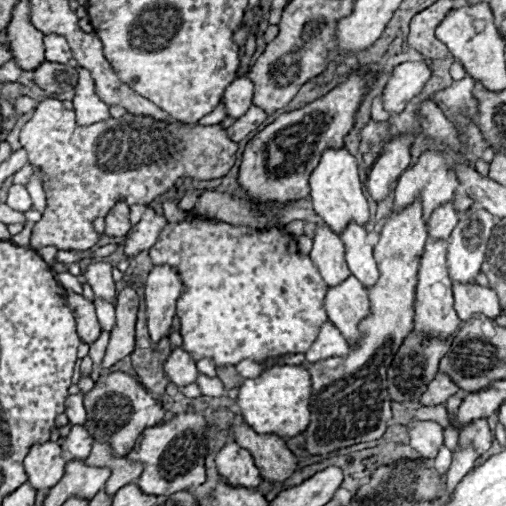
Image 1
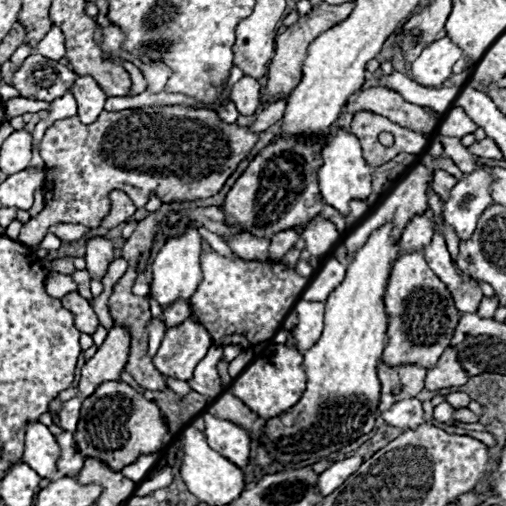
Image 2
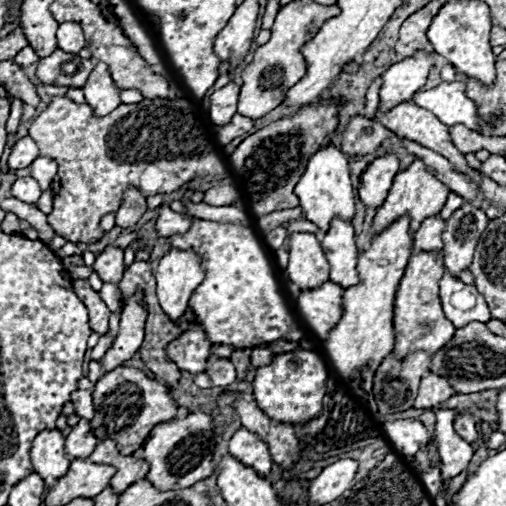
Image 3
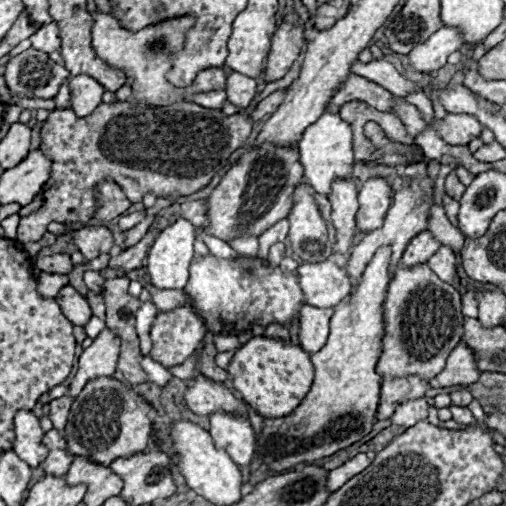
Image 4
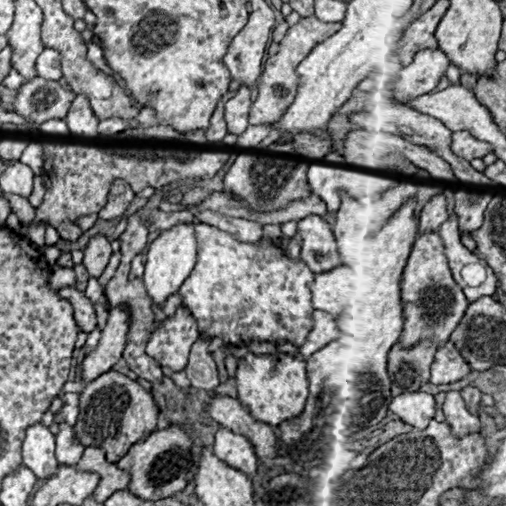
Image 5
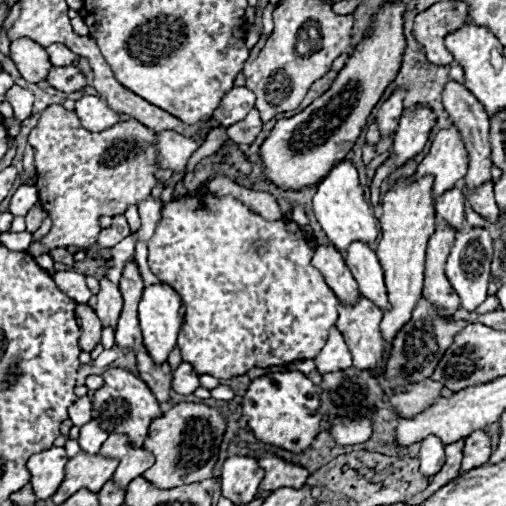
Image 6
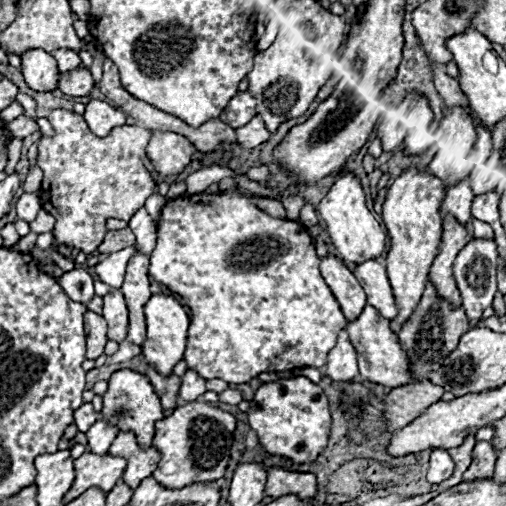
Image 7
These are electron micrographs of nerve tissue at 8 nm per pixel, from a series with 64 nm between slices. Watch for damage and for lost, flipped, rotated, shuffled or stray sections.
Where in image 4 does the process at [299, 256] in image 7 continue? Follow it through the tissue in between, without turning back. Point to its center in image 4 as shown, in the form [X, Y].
[232, 295]

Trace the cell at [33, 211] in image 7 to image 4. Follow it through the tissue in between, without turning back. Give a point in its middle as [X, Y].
[20, 186]

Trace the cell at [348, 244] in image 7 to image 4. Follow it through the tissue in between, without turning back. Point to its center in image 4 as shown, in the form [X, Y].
[327, 153]

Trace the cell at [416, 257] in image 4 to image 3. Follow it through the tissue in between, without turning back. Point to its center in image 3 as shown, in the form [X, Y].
[429, 238]

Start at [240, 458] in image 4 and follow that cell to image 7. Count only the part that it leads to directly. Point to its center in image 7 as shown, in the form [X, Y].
[248, 484]

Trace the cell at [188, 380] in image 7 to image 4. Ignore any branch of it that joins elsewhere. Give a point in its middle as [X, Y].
[176, 334]

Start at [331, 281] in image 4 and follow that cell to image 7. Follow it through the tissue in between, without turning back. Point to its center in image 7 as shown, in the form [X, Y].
[382, 360]

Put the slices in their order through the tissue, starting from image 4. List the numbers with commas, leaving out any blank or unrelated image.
4, 2, 5, 3, 1, 6, 7

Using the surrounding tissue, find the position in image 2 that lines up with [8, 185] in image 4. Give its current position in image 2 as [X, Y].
[10, 187]

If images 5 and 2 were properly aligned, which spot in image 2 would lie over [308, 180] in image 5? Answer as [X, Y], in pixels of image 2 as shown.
[320, 195]

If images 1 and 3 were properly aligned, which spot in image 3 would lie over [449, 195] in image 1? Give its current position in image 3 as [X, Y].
[442, 199]

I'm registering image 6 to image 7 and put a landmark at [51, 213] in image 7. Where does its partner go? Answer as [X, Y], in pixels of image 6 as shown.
[46, 210]

